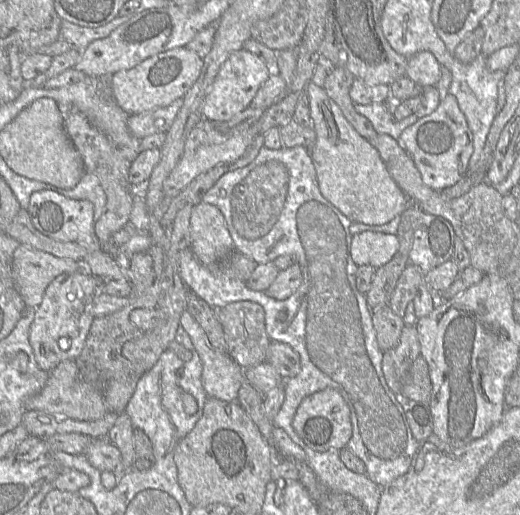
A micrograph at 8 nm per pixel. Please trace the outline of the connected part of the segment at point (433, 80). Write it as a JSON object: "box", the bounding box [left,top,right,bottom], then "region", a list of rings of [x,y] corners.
{"box":[406,52,441,87],"region":[[[417,52],[407,62],[406,75],[419,87],[436,87],[441,78],[441,64],[432,52]]]}

